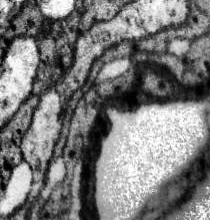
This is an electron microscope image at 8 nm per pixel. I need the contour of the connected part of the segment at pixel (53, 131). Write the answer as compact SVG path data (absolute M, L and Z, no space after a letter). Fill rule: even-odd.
M50 87L42 93L40 103L32 115L32 123L22 137L22 155L34 171L32 193L40 193L44 185L44 173L52 157L54 143L62 129L62 101L58 87Z

